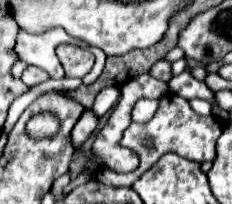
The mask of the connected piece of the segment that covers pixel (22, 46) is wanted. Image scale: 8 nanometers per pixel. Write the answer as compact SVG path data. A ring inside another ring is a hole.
M50 29L42 35L20 31L16 41L16 51L24 63L44 69L52 79L62 79L64 69L60 69L60 61L54 49L60 44L71 43L71 40L72 37L64 29Z

